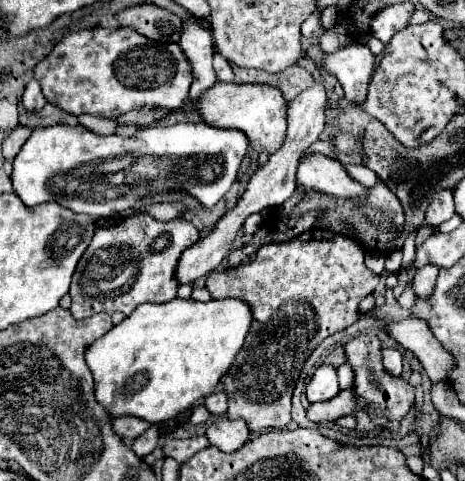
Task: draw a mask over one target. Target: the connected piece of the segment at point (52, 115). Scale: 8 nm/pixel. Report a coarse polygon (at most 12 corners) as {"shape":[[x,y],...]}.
{"shape":[[19,103],[19,123],[35,129],[57,123],[79,125],[61,107],[43,107],[25,115]]}

